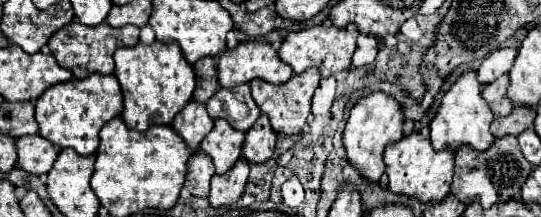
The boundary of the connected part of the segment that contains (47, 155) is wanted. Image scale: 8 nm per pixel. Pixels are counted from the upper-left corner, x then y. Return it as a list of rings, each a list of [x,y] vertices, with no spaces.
[[[25,135],[17,139],[17,155],[21,169],[33,175],[43,175],[51,171],[57,159],[57,149],[41,135]]]

